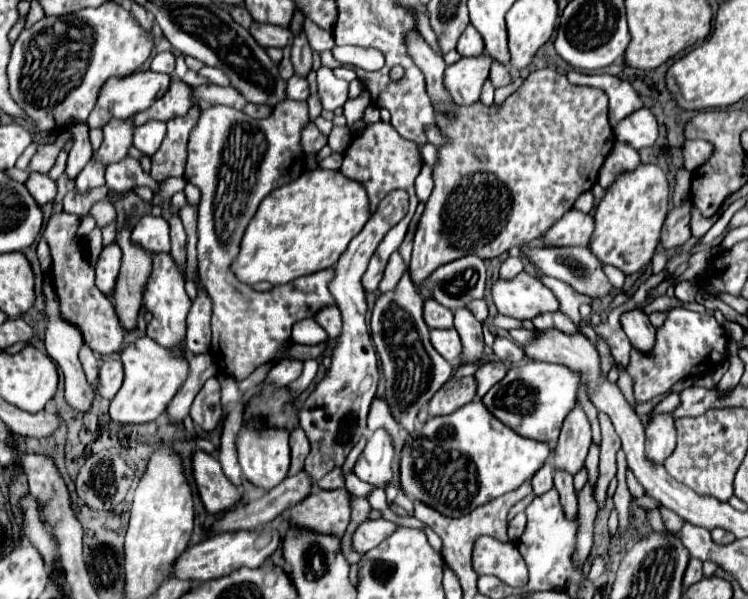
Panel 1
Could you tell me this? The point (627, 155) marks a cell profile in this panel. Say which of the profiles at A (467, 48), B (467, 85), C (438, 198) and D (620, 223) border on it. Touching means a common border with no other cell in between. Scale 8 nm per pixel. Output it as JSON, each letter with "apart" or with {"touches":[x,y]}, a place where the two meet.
{"A":"apart","B":"apart","C":{"touches":[603,161]},"D":{"touches":[620,172]}}

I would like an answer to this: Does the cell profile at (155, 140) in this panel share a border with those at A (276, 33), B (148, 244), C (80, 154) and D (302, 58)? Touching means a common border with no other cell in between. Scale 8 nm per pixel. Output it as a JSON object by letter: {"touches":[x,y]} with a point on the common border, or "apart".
{"A":"apart","B":"apart","C":"apart","D":"apart"}

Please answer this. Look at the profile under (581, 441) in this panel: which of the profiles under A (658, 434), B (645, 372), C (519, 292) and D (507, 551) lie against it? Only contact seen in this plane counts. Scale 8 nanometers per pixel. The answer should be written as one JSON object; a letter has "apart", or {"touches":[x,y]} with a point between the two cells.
{"A":"apart","B":"apart","C":"apart","D":"apart"}

